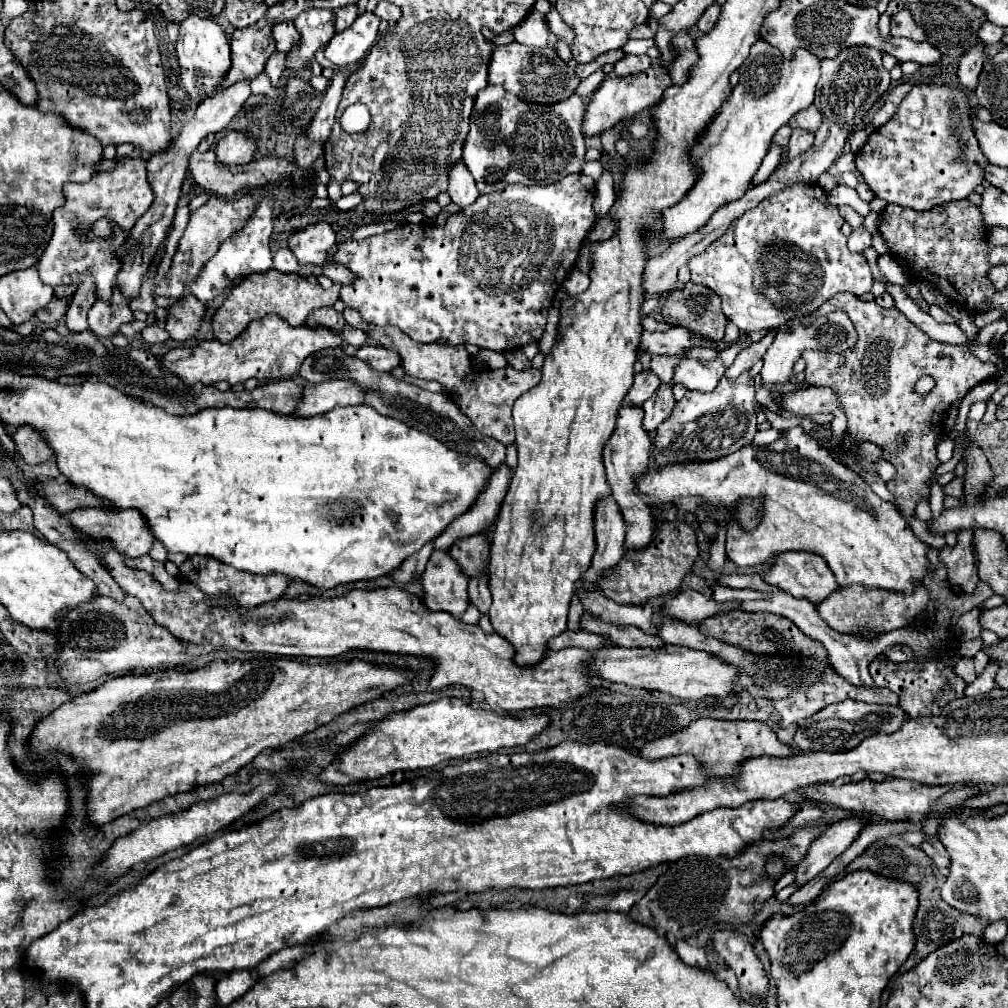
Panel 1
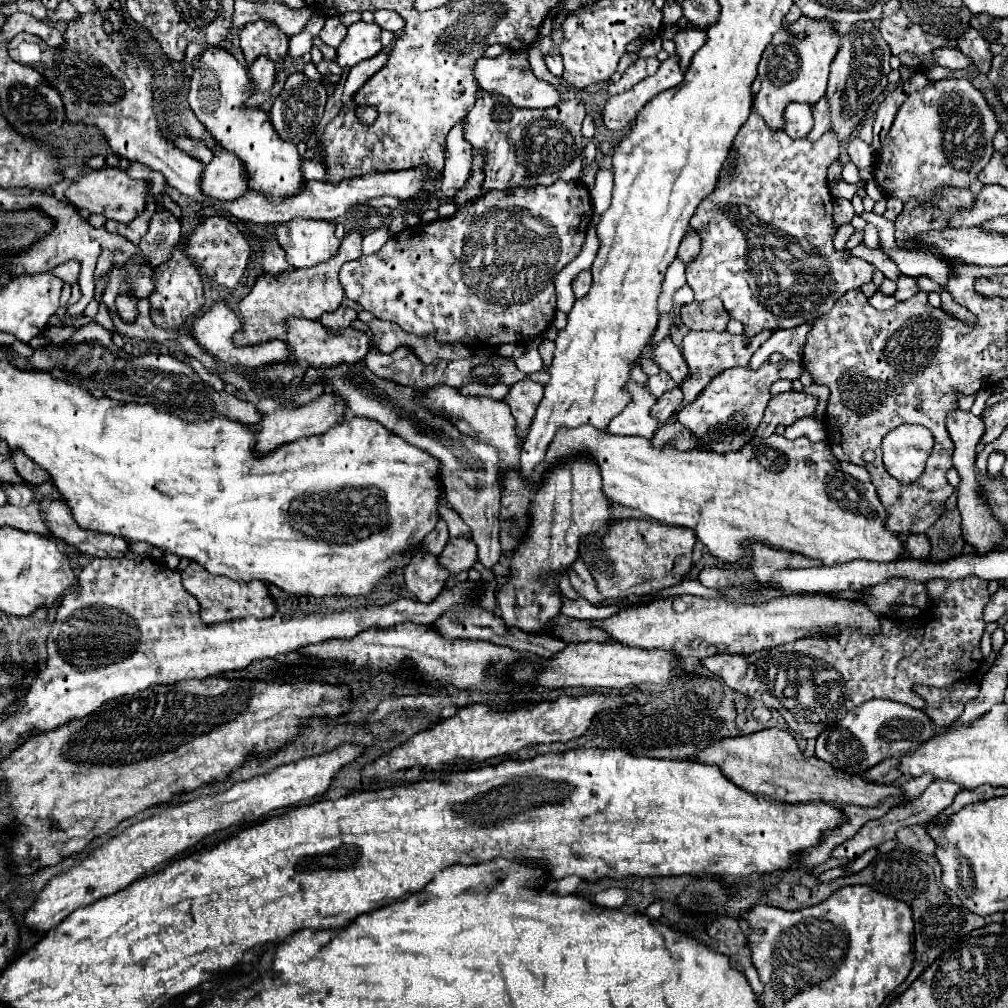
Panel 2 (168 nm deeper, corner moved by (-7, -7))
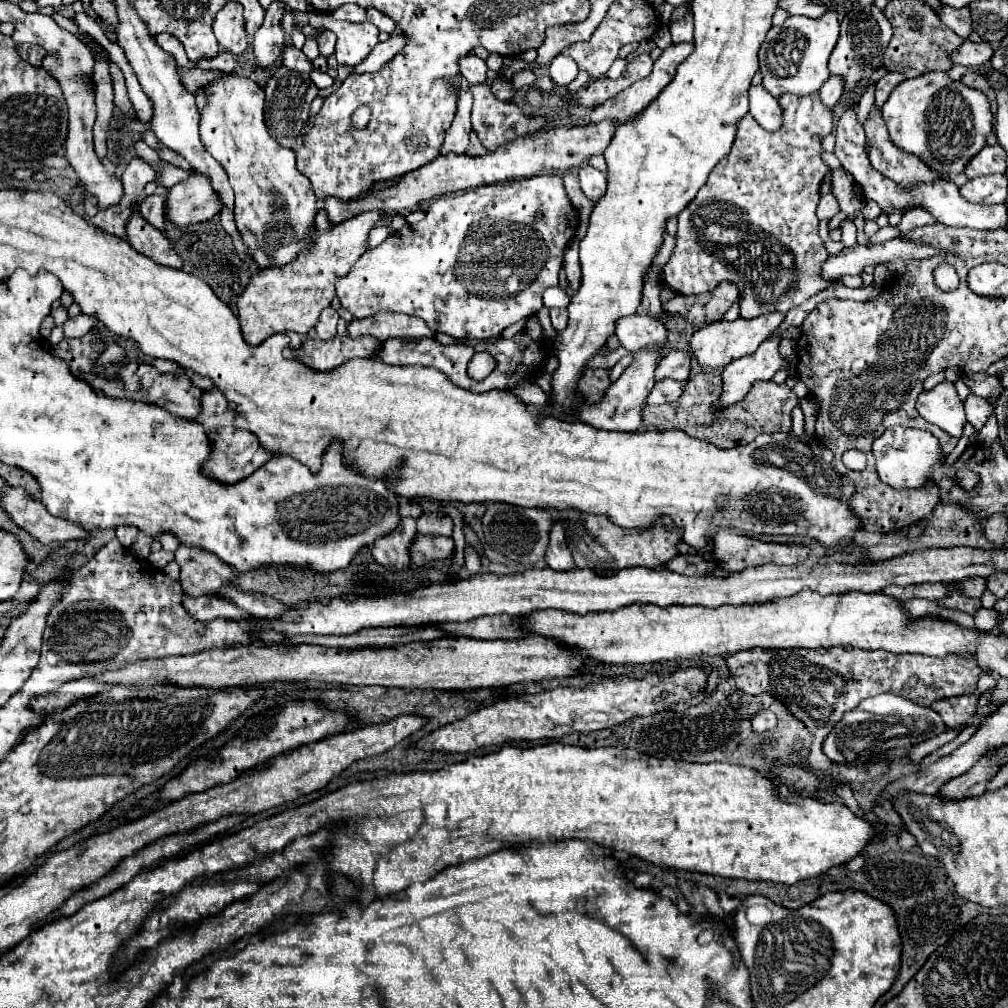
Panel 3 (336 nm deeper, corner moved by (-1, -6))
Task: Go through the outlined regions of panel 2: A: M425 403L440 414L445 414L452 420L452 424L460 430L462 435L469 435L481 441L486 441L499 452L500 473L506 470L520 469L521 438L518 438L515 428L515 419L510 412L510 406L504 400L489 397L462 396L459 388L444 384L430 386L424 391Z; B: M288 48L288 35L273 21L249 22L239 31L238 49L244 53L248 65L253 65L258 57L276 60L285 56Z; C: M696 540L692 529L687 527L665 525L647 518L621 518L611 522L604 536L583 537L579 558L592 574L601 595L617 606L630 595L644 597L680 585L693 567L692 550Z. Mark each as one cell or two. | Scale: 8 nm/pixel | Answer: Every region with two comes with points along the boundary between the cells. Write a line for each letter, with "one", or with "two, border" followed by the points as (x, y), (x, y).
A: one
B: one
C: one

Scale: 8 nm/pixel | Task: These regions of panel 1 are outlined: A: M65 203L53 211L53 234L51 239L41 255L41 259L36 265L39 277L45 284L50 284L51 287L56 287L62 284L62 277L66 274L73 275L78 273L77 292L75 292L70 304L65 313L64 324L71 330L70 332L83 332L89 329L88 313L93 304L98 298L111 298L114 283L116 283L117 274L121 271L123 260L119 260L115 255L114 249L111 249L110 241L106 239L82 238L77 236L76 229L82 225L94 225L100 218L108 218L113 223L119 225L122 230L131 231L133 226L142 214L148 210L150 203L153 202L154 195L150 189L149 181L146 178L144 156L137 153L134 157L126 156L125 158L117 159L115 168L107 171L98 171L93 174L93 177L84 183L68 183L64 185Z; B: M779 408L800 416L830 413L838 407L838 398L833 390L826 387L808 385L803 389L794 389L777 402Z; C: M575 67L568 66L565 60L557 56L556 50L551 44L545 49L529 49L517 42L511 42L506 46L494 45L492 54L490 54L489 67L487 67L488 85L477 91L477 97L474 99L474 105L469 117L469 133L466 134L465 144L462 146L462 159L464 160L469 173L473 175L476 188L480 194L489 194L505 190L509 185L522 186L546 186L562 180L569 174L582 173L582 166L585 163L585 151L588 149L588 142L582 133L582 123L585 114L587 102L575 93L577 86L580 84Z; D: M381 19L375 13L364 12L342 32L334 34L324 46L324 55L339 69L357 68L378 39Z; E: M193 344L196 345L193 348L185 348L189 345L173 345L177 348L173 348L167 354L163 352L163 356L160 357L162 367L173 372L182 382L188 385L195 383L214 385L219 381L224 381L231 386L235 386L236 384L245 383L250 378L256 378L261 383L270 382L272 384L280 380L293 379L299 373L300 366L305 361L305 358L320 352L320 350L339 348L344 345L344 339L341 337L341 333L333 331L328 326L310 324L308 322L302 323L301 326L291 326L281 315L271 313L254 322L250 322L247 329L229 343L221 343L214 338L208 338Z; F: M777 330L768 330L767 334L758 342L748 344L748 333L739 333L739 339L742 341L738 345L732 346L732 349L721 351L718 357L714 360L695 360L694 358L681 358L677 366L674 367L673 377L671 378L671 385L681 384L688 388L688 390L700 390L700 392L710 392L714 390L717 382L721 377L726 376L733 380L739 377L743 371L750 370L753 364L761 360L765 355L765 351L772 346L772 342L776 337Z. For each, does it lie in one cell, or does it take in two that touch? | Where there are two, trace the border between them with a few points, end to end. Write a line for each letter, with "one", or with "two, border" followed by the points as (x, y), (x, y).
A: two, border (79, 274), (88, 274), (94, 280), (98, 296)
B: one
C: two, border (488, 85), (502, 85), (518, 97), (535, 103), (560, 101), (574, 93)
D: one
E: one
F: two, border (748, 344), (736, 354), (724, 375)

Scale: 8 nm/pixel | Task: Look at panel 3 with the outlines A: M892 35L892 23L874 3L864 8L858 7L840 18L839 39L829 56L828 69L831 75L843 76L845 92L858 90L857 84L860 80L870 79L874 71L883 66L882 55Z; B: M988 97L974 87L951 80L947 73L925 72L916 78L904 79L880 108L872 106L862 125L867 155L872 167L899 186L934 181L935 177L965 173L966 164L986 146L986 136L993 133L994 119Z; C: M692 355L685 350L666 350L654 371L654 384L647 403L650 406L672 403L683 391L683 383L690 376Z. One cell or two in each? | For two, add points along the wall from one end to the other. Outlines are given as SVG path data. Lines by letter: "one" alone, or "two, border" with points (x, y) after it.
A: one
B: two, border (880, 108), (880, 114), (884, 120), (889, 139), (899, 148), (917, 155), (940, 175)
C: two, border (656, 381), (673, 378), (683, 382)

